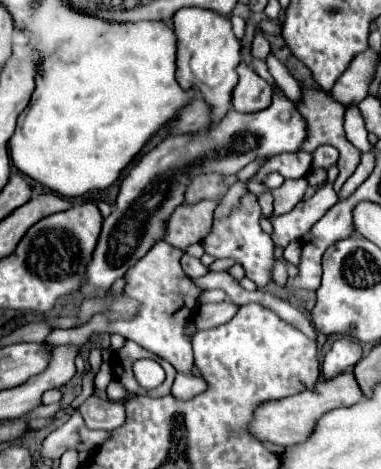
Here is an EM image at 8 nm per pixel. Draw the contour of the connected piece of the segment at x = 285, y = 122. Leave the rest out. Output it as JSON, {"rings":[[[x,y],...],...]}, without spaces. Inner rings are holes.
{"rings":[[[252,58],[252,68],[272,86],[274,94],[270,108],[254,114],[240,114],[230,110],[230,114],[226,114],[226,118],[214,128],[214,132],[210,130],[208,136],[168,136],[156,148],[146,152],[138,160],[136,168],[126,174],[116,198],[116,212],[104,218],[98,244],[86,268],[86,276],[80,288],[80,294],[84,298],[94,298],[110,290],[110,286],[152,248],[152,244],[162,236],[164,222],[170,218],[174,208],[184,202],[184,190],[190,184],[192,176],[210,172],[218,172],[224,176],[238,174],[256,156],[268,158],[276,156],[278,152],[296,152],[302,148],[308,136],[308,124],[298,112],[298,106],[276,86],[276,80],[266,68],[266,62]]]}

